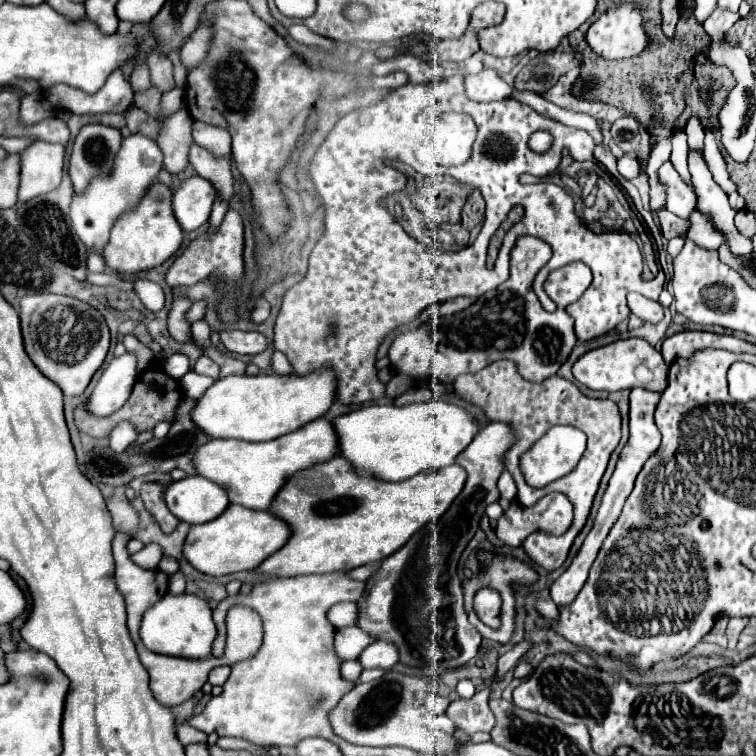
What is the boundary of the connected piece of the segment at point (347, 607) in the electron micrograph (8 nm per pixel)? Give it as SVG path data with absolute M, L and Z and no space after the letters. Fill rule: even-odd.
M340 602L340 604L332 606L328 612L328 620L336 628L354 626L356 624L356 604L354 602Z

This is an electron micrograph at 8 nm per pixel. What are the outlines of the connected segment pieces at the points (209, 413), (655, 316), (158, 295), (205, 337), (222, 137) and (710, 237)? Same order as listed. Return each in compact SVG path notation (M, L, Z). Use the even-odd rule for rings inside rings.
M320 368L320 372L312 372L312 376L296 376L296 374L258 374L258 376L226 376L216 380L206 394L196 402L192 412L192 420L212 438L240 438L248 442L264 442L274 440L284 434L298 430L300 426L324 416L332 402L336 400L336 376L332 376L332 368Z
M630 292L628 294L628 308L632 314L636 314L640 320L644 322L660 322L664 318L664 312L662 312L662 306L660 302L654 302L654 300L648 300L636 292Z
M137 279L134 282L134 290L138 292L138 296L146 308L152 312L159 311L159 299L165 299L164 291L160 285L147 279Z
M198 320L198 322L192 324L192 334L194 334L194 338L198 338L198 340L204 342L206 350L212 348L212 344L210 344L210 326L204 320Z
M194 122L192 138L194 138L196 144L208 148L216 156L230 154L230 134L224 128L210 126L210 124L204 124L204 122Z
M694 210L694 214L690 216L690 222L692 222L692 228L688 230L688 240L692 240L696 246L704 248L704 250L718 249L722 244L726 242L726 239L722 234L710 228L708 220L704 218L704 214L700 214L698 210Z

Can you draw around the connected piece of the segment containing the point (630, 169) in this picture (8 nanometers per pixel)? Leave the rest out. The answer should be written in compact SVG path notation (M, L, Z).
M624 154L618 158L618 172L628 180L636 178L640 174L640 160L634 154Z

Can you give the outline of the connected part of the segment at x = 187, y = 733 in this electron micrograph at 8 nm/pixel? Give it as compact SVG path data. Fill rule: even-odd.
M180 724L178 728L176 728L176 734L178 734L178 740L184 744L184 746L188 746L188 744L192 744L192 742L206 742L206 732L200 732L198 728L192 728L190 724Z

